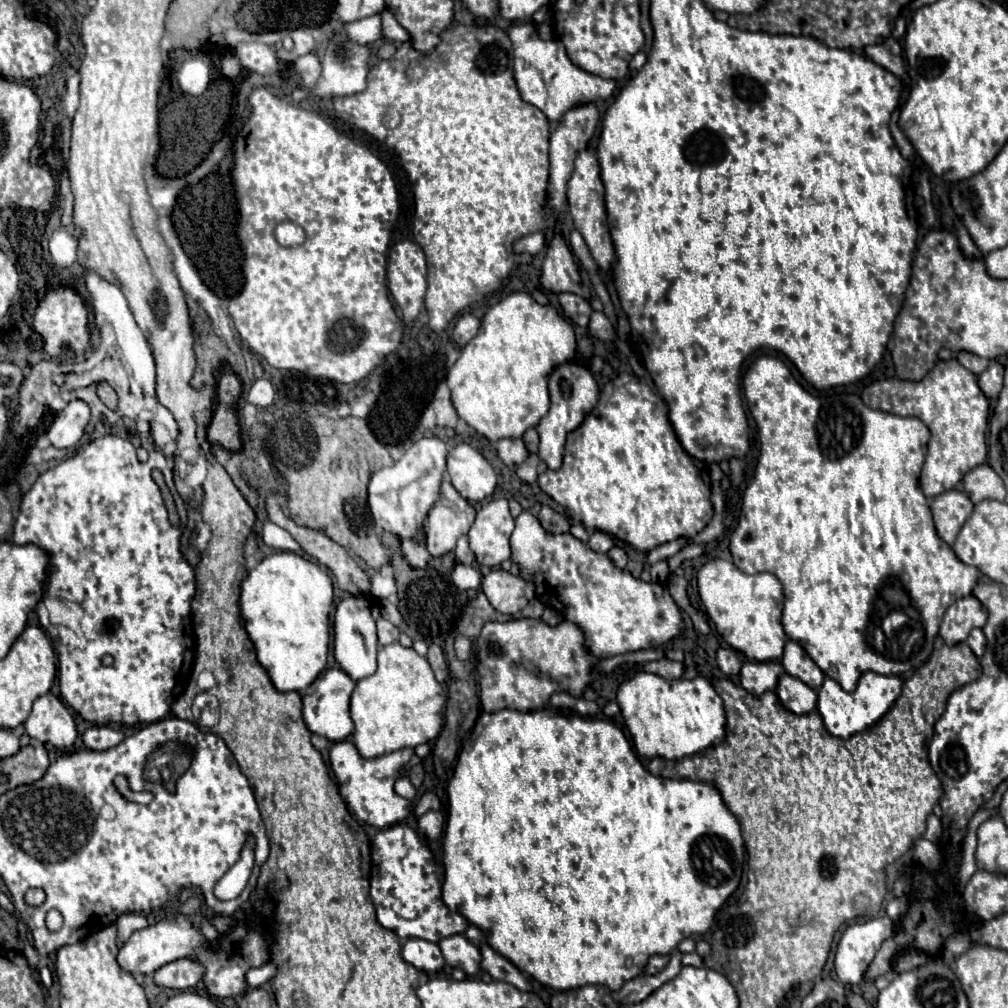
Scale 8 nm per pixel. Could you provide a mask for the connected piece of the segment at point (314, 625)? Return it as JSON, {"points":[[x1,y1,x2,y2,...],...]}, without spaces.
{"points":[[278,552,266,556,258,562,256,568,248,570,248,576,240,584,240,616,244,628,254,644,258,662,268,672,276,690,300,692,324,670,328,658,328,640,330,640,330,608,332,608,332,580,330,576,314,562,302,558,294,552]]}

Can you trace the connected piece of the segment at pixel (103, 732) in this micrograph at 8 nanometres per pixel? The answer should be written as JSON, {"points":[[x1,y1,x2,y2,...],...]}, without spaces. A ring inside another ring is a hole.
{"points":[[92,726,82,736,86,748,90,750,106,750,112,746,118,746,124,740,124,734,118,730,112,730,108,726]]}

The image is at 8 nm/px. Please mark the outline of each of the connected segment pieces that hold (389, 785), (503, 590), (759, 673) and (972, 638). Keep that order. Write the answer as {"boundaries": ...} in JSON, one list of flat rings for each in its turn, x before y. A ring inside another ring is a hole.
{"boundaries":[[[348,740,336,742,332,746,330,764,336,774,340,794,356,818,360,818,362,822,366,822,370,826,386,828,386,826,392,826,392,824,404,820,412,812,412,802,394,792,394,780,402,776,400,766,406,764,412,754,414,754,412,748,402,748,400,752,390,752,390,754,384,754,378,758,370,758,370,760,364,758,362,760,356,746]],[[492,570,488,576,484,576,482,592,502,614,516,614,534,598,532,584,504,570]],[[744,662,740,670,740,684,748,692,760,696,774,690,782,668,778,662]],[[974,628,966,640,966,644,972,648,972,652,980,658,984,654,984,648,986,648,986,638,984,638,984,632,982,628]]]}

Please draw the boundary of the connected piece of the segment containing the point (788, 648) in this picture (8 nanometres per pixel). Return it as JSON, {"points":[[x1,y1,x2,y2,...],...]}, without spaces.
{"points":[[794,640,786,642,784,656,782,656,780,664,782,664,784,672,788,672,790,676,802,680,812,690,818,690,820,684,824,682,822,670,812,662,812,658,804,652,804,648,800,648,800,644,796,644]]}

